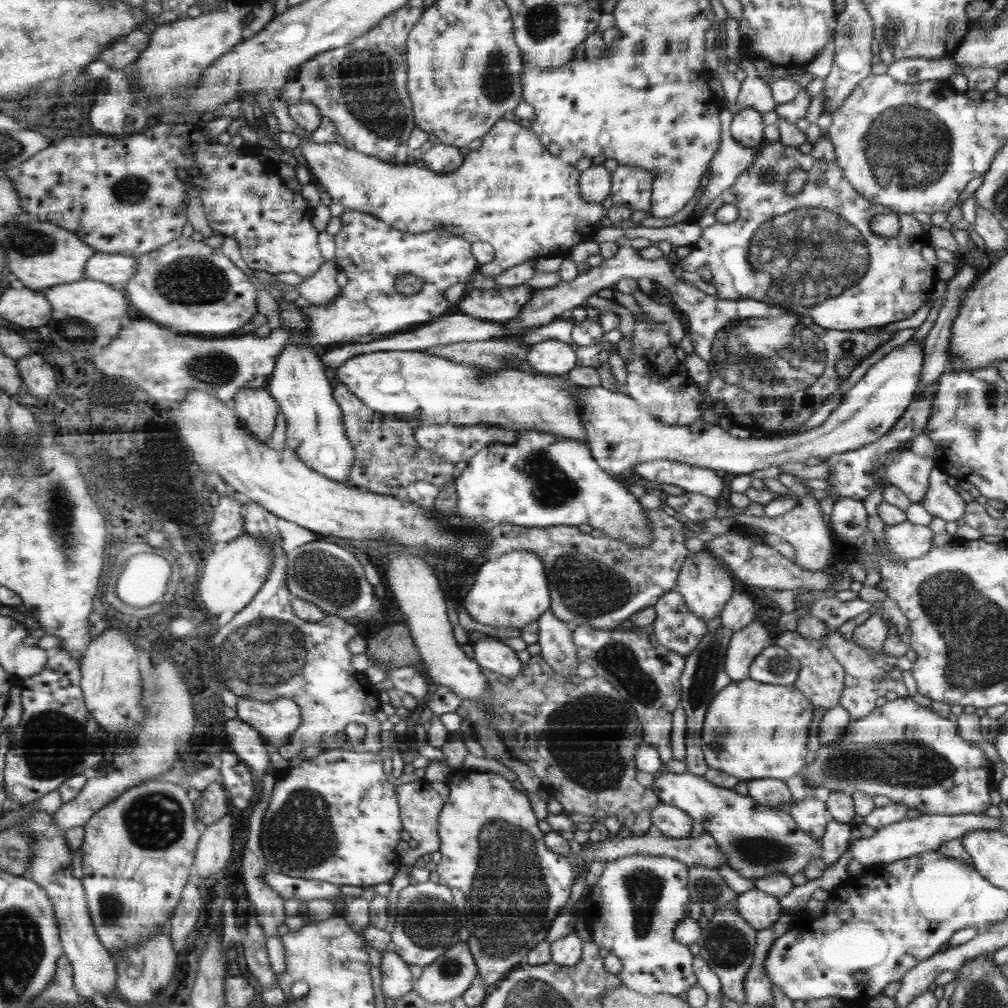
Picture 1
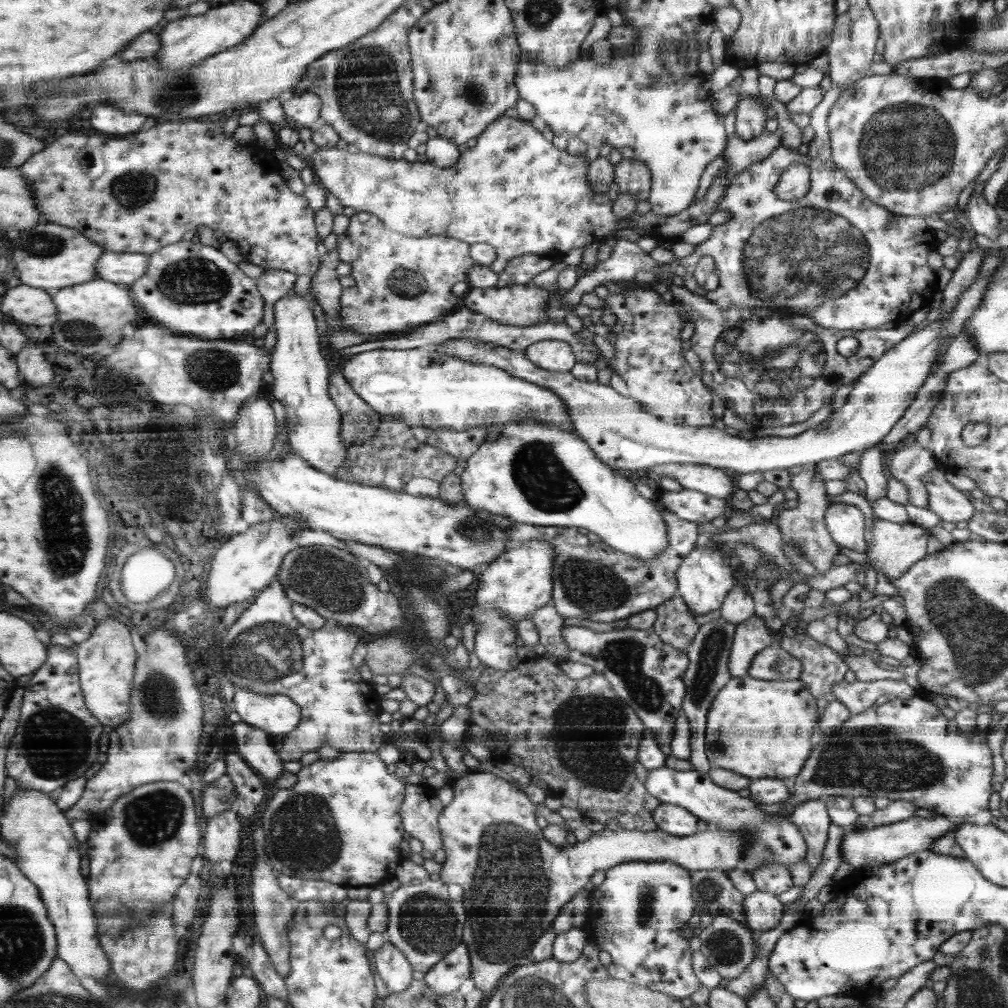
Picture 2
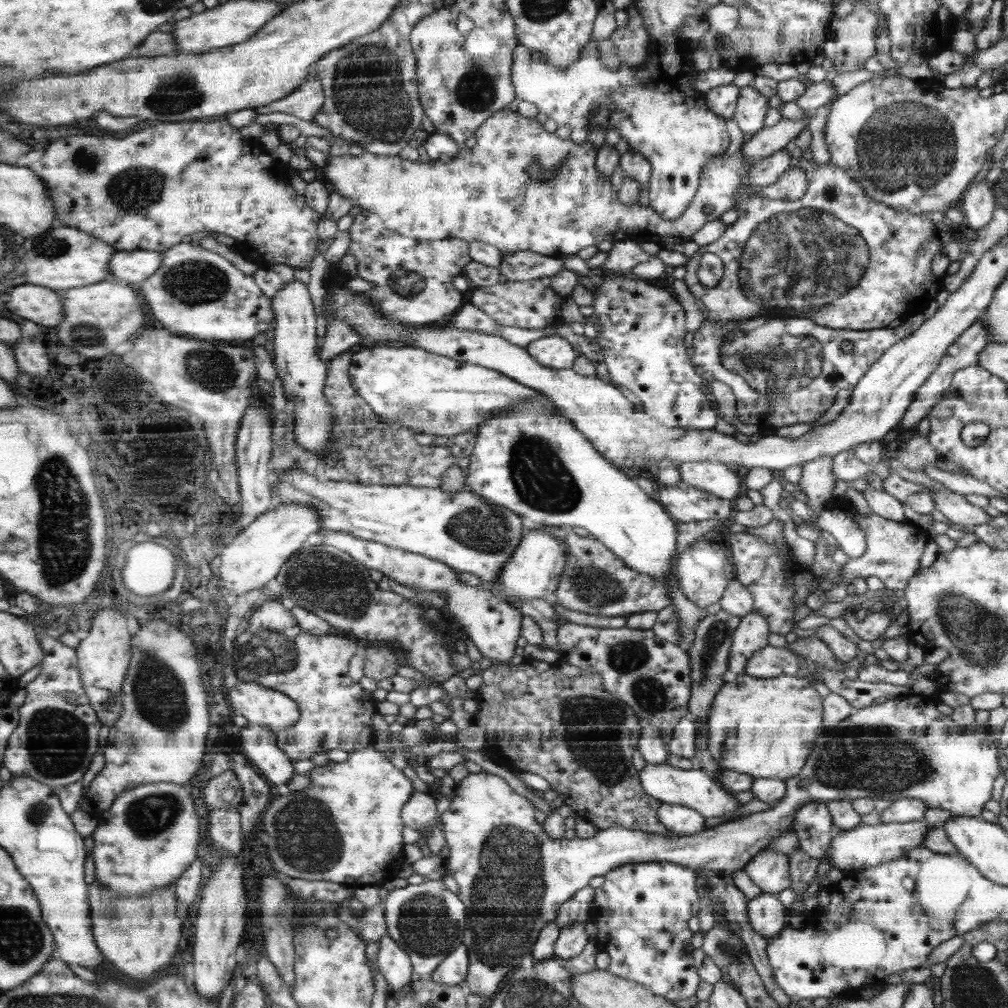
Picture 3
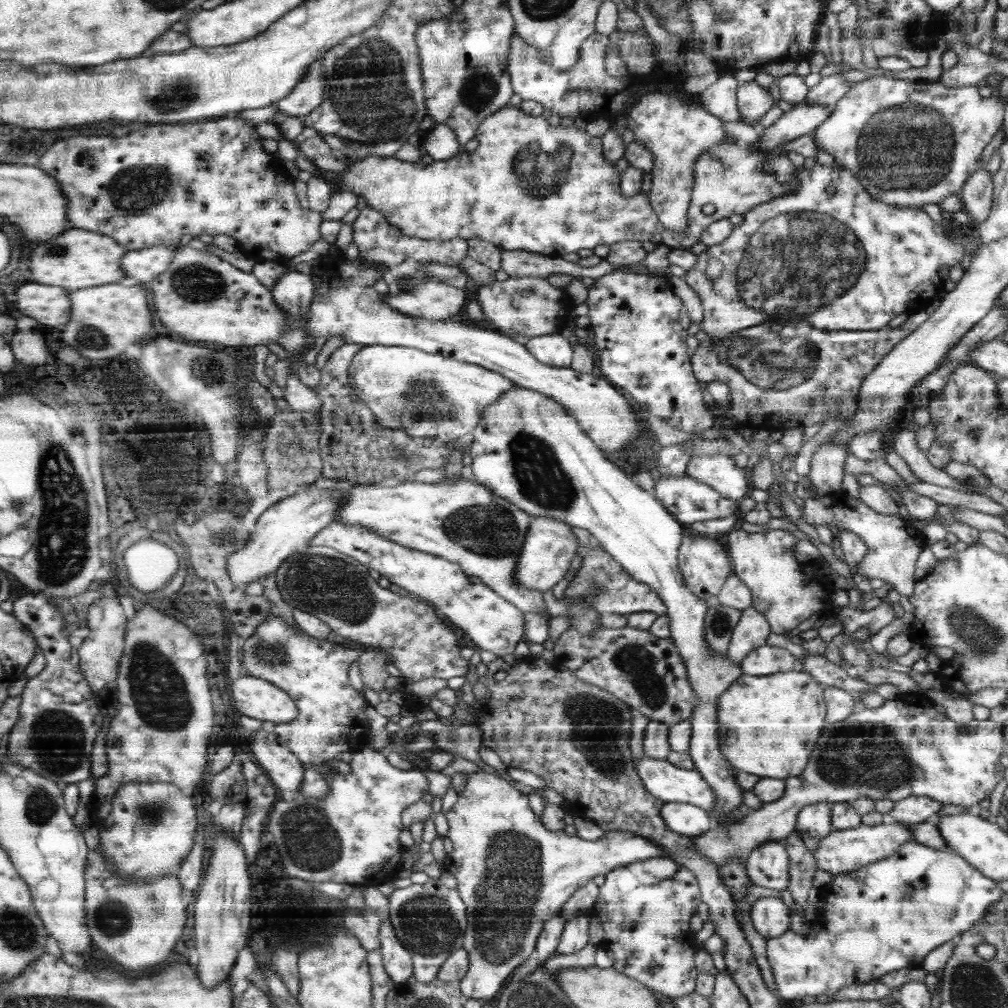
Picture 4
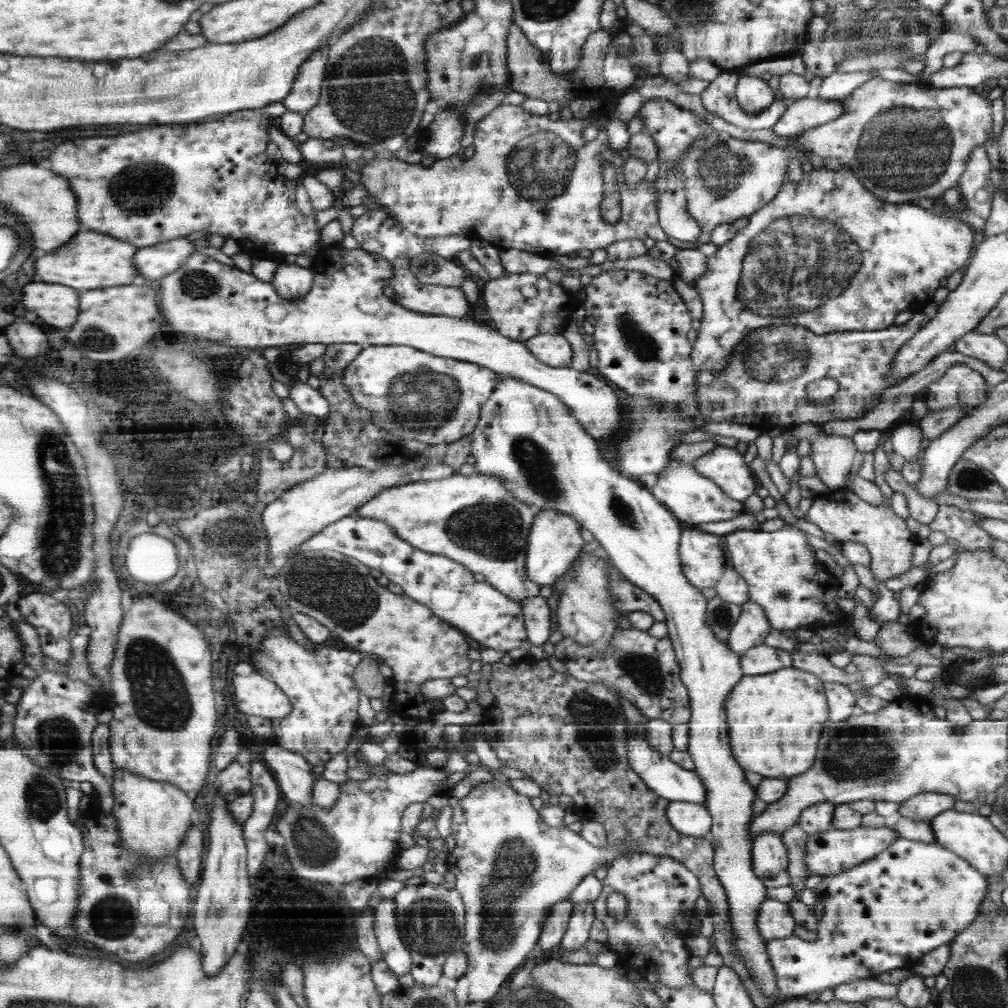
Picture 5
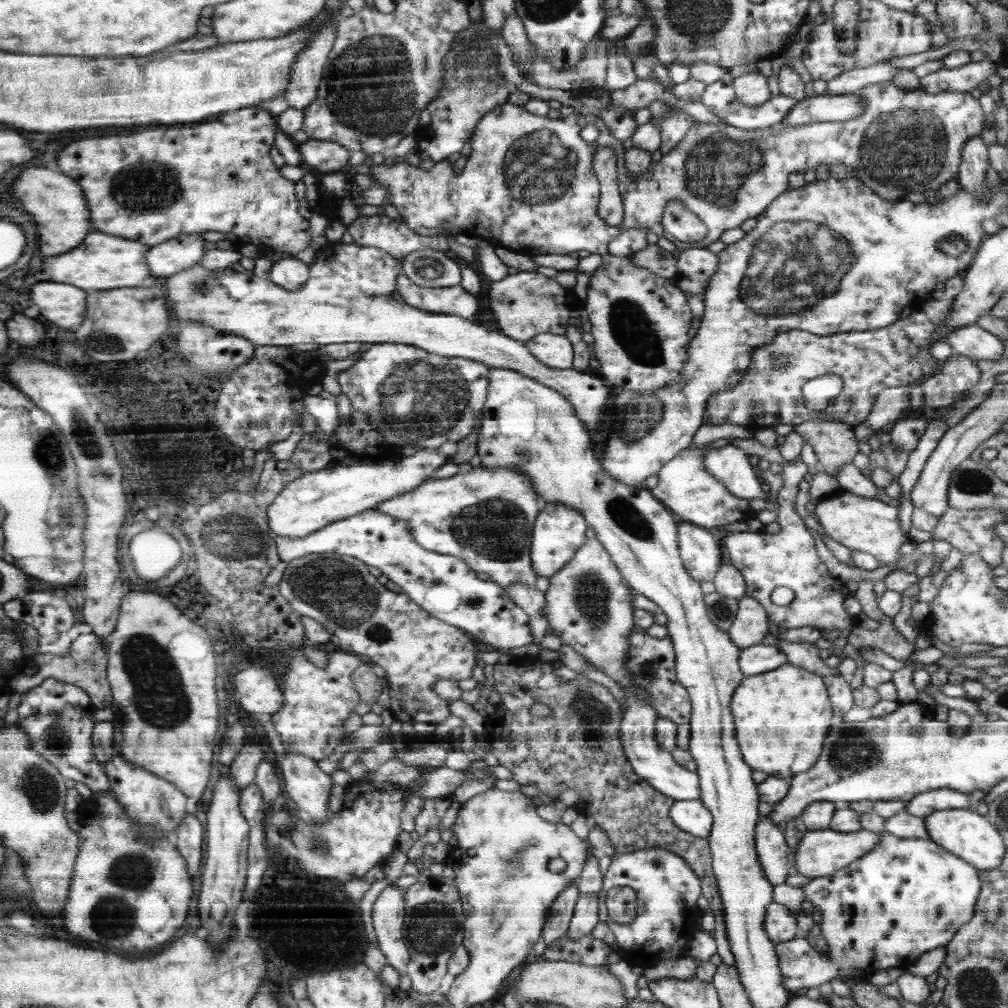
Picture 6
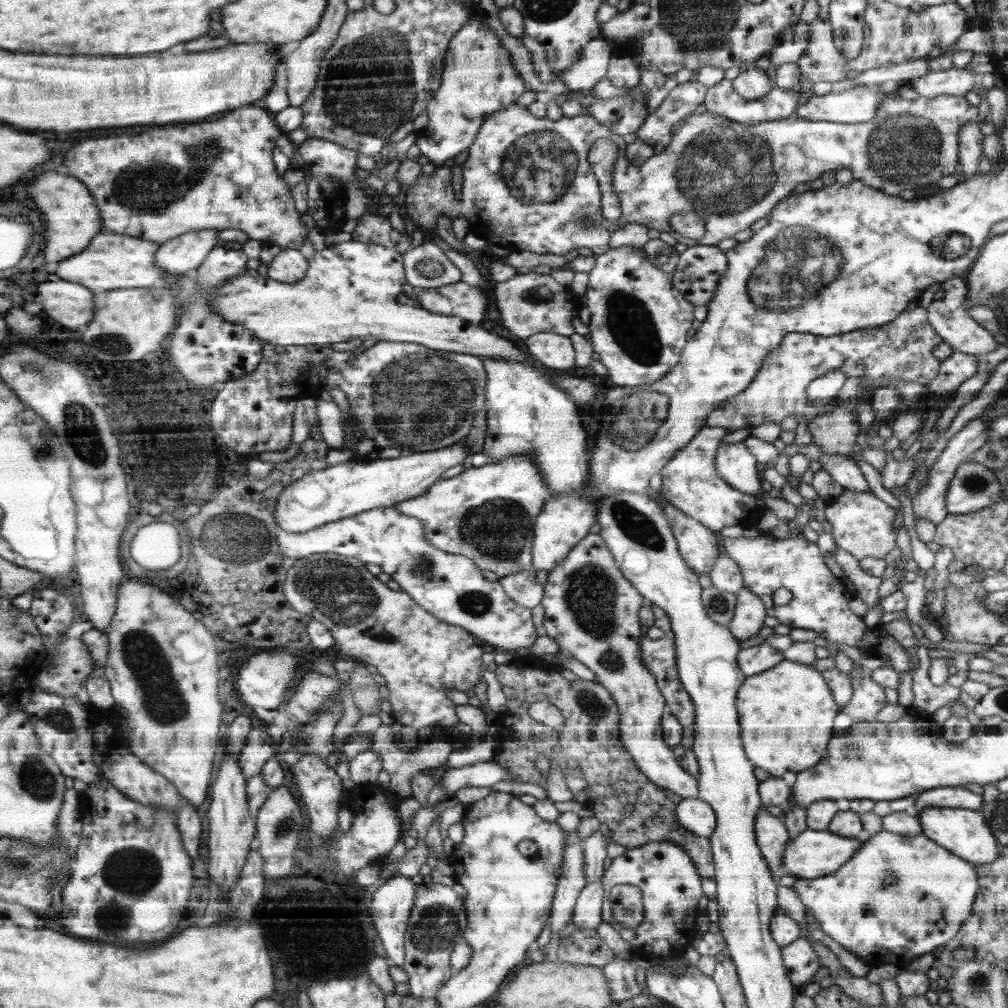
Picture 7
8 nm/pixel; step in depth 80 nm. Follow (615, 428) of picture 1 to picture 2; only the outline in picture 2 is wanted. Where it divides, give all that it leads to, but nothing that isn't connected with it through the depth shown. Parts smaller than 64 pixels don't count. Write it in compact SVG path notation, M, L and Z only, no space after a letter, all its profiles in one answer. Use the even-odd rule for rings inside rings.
M988 251L974 282L960 296L956 308L949 316L938 318L928 327L912 333L898 345L892 346L860 376L859 380L856 380L842 408L834 411L816 429L806 430L803 434L792 438L773 436L762 431L753 440L745 440L726 434L714 426L672 425L656 415L640 410L636 400L618 394L614 388L610 388L610 385L584 382L583 379L575 378L570 371L544 370L544 367L536 366L524 351L500 346L496 342L486 342L478 338L453 338L441 342L437 350L464 361L500 367L511 375L545 386L555 392L567 407L568 415L575 424L576 434L590 444L592 451L603 462L608 462L608 467L613 470L621 472L648 470L651 466L668 463L708 465L733 470L740 475L776 469L788 470L795 466L828 461L856 451L862 452L888 437L900 418L907 413L910 404L918 397L919 389L926 384L939 346L946 339L958 336L964 330L975 310L983 304L986 290L990 288L1002 264L1000 256L992 255Z

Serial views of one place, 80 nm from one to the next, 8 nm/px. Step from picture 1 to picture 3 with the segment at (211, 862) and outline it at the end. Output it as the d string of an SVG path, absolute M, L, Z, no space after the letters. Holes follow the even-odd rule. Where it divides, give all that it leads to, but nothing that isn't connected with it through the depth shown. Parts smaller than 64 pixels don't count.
M237 807L209 812L208 834L216 852L240 855L244 845L240 817Z

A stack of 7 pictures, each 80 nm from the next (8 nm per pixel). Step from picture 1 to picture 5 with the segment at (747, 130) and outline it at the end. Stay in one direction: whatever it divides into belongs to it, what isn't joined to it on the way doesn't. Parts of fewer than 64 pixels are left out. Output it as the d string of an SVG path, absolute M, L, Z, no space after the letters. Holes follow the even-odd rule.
M742 75L735 86L735 97L748 114L758 114L768 108L775 100L775 94L767 81L760 77Z

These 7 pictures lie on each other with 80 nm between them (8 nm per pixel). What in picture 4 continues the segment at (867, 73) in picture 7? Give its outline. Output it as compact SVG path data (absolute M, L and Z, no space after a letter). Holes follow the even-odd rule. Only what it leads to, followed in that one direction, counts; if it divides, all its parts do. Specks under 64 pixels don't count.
M841 74L825 76L821 78L818 84L809 88L804 101L834 108L836 102L838 102L852 86L854 86L853 82L849 82L849 80Z

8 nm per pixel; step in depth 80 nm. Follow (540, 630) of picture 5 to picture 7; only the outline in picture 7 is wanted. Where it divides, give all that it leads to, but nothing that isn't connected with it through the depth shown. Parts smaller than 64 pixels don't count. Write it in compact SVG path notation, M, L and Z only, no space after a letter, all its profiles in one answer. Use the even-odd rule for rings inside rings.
M531 566L516 574L510 574L499 579L503 589L520 606L528 609L540 608L543 599L543 585L536 581L537 570Z

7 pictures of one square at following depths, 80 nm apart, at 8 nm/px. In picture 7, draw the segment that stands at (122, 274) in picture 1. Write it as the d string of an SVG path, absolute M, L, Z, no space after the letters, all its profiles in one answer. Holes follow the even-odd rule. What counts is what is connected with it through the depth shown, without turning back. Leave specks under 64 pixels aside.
M217 228L184 233L161 243L155 254L156 264L167 274L188 274L198 269L207 254L216 248Z

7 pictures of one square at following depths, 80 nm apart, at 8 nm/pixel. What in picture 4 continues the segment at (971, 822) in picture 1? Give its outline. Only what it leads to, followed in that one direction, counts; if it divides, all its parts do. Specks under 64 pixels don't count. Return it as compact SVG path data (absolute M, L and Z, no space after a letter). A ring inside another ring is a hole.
M881 823L874 826L862 824L856 828L832 830L828 836L825 836L819 842L816 850L812 850L812 854L820 870L839 875L840 873L848 873L863 866L871 865L883 858L888 858L901 846L912 840L913 832L908 825L903 823Z

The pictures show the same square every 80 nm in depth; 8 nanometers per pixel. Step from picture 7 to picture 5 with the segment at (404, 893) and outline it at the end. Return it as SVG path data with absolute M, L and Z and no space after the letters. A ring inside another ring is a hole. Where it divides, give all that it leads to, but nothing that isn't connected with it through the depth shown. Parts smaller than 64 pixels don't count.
M382 898L374 908L374 933L382 952L383 962L395 976L408 974L412 969L411 952L400 938L399 908L394 898Z

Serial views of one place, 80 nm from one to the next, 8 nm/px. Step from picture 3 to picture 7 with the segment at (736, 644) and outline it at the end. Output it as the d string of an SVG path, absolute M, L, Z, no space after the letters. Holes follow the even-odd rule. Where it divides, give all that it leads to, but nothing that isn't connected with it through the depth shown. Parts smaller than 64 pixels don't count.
M745 586L736 594L735 613L728 624L728 630L739 642L758 636L765 626L767 612L764 603Z

